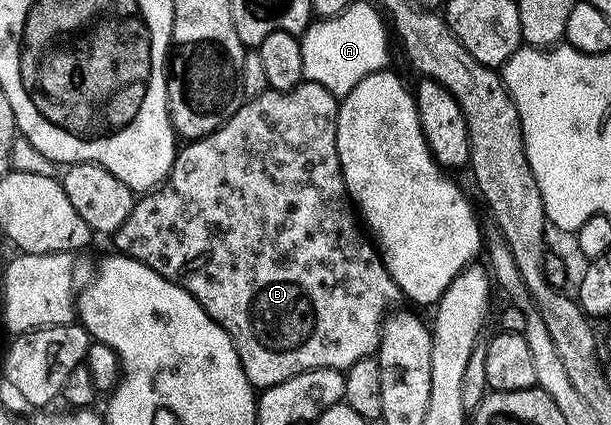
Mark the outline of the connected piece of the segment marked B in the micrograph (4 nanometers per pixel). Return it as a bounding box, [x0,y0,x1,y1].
[111,80,387,388]

